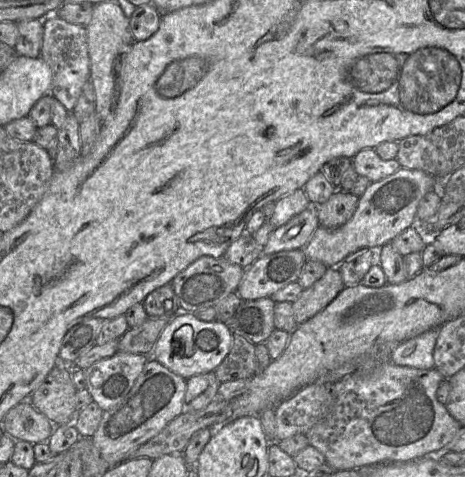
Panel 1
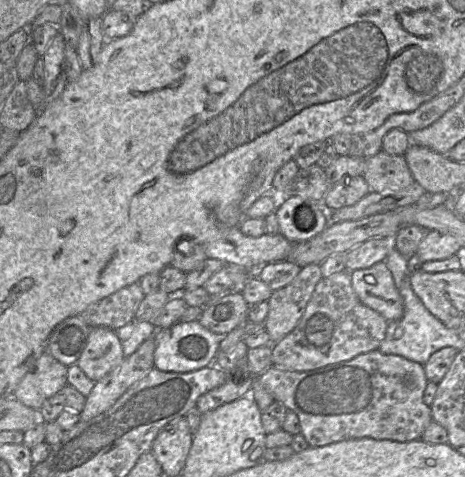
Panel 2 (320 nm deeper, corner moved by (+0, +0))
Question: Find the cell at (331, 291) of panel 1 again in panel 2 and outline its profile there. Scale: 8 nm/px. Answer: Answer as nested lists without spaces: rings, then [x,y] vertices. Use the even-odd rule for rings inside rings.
[[[309,264],[287,286],[272,292],[265,331],[274,344],[288,335],[302,318],[313,292],[323,278],[319,264]]]

